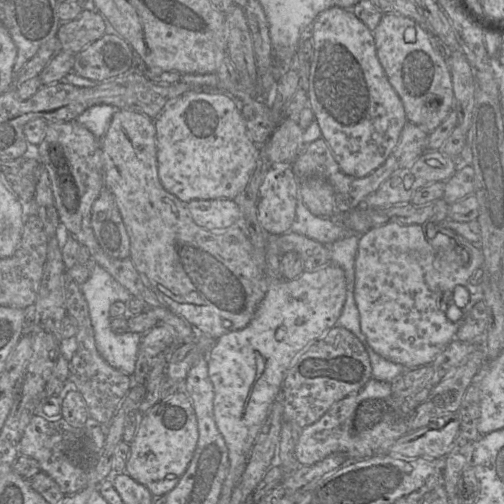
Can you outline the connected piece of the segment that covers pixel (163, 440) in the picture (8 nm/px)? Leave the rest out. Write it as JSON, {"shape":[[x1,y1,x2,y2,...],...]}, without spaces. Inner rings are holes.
{"shape":[[180,390,166,400,160,400,143,415,135,437,129,444,130,455,125,472,144,485,154,498,162,497,178,484,193,457,197,442,196,414,188,394,184,390]]}

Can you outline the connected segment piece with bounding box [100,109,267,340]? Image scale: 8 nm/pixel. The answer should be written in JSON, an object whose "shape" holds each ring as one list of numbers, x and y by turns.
{"shape":[[118,109,113,114,107,131,100,140,100,145,104,173,104,187,112,193,129,236,129,258,136,270,144,278,147,285,155,292,158,299,172,312,190,323,199,334,210,336,215,340,226,333,239,330,247,326,253,318,258,305,266,294,267,275,265,270,260,268,255,262,254,247,241,224,236,224,221,231,212,231,200,227,193,221,191,214,186,207,186,203,180,201,176,196,163,188,158,176,155,122,149,117,141,113]]}

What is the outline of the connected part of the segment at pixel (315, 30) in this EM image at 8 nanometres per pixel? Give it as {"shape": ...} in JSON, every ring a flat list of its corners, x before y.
{"shape":[[337,6,331,7,321,12,315,18,309,29,312,37,313,54,308,77,308,106,310,106,314,119,319,124,322,138,330,147,332,154,339,164,341,170,345,174,352,177,364,177,383,164,396,147,401,130,408,121,402,101,388,81,384,69,378,60,373,31,371,31,360,19,358,19,351,9,344,9]]}

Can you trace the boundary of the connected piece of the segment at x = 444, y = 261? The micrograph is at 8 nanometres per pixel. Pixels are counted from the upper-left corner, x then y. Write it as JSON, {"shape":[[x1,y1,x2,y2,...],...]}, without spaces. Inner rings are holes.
{"shape":[[388,222,369,229,359,236,358,249,355,257,355,287,354,299,359,311,360,328,366,336,368,344,371,348,383,358,397,364,401,364,407,368,417,368,424,365,430,365,433,360,439,355,444,348,455,338,459,327,464,322,466,315,478,301,483,300,484,290,481,281,481,270,484,267,484,255,479,245,475,245,459,235,452,229,444,226,441,223,427,222,426,224,400,224,397,222],[462,286,468,292,468,301,463,307,459,307,462,312,461,319,451,321,446,311,448,304,443,300,443,295,446,292,452,291,455,287]]}

